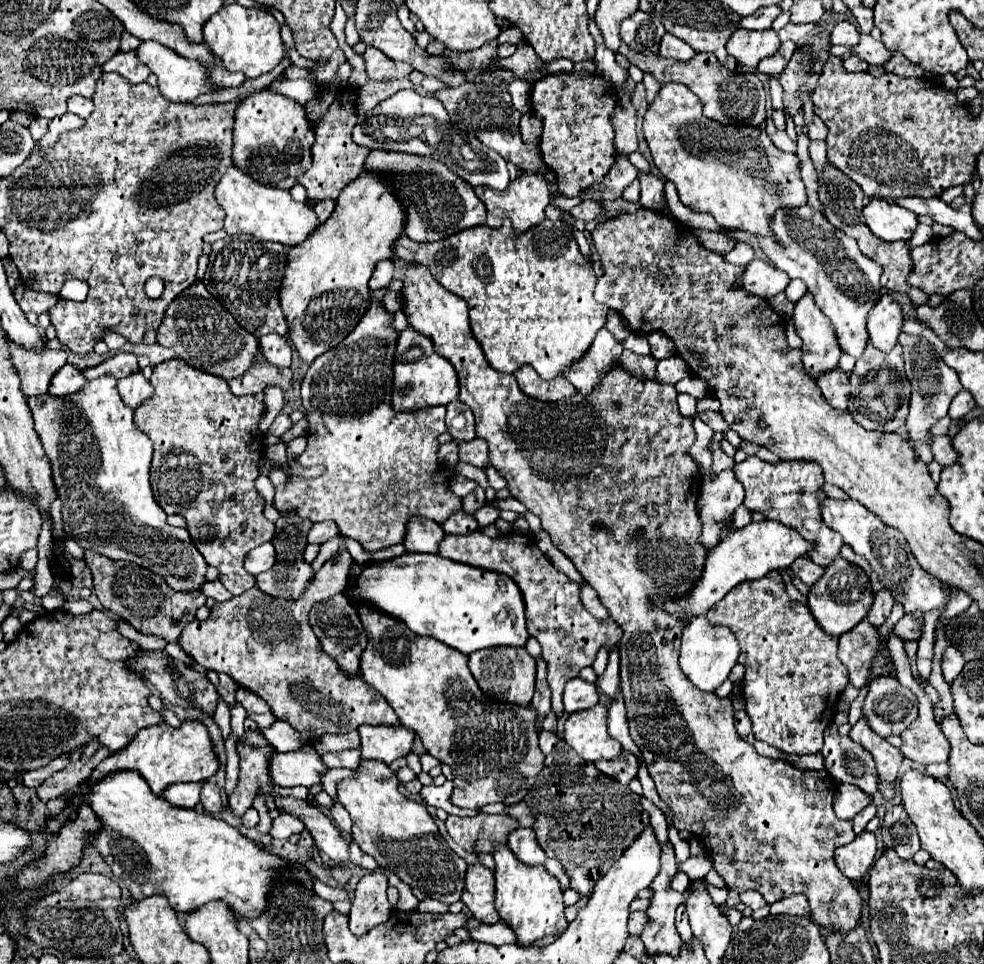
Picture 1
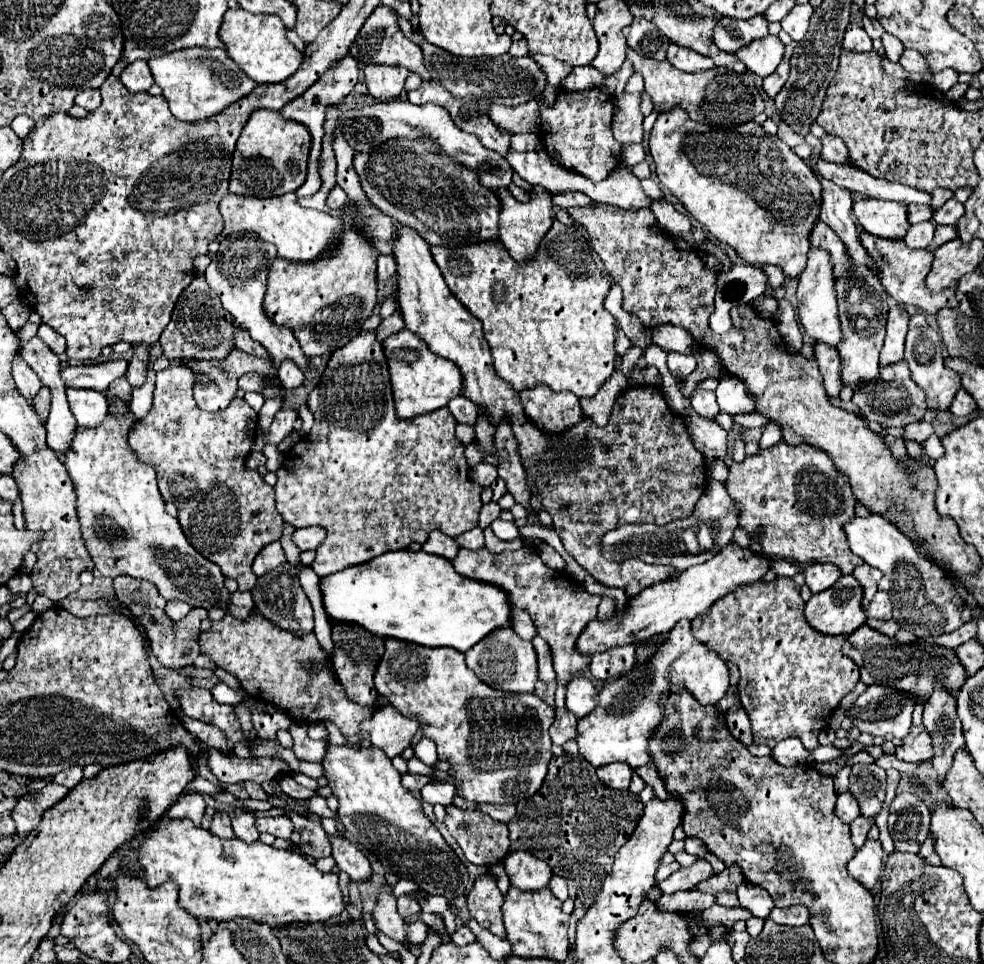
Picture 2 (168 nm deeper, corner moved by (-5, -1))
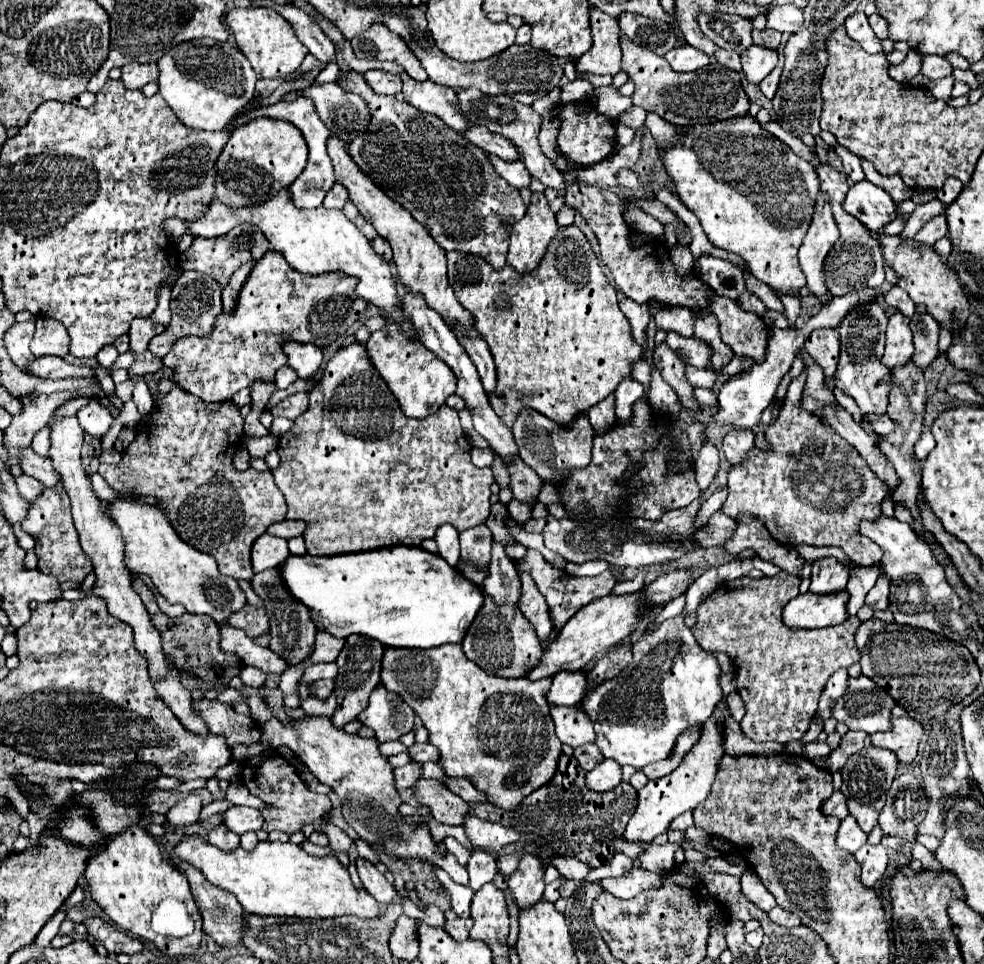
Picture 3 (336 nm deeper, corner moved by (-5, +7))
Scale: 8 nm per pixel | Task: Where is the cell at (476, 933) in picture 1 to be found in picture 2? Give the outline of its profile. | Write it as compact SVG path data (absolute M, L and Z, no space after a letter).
M461 926L461 928L457 928L457 930L451 934L451 942L453 942L455 946L465 946L465 944L475 942L475 936L473 936L473 932L471 932L467 926Z

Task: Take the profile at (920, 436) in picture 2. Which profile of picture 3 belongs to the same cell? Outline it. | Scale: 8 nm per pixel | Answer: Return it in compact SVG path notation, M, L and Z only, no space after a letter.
M863 414L863 418L873 422L873 428L879 436L887 436L889 432L895 430L895 422L889 416L867 416L867 414Z

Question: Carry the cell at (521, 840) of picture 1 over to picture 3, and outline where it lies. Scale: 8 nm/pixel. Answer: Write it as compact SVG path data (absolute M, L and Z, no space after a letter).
M523 854L517 868L509 874L509 890L515 896L519 908L535 904L545 890L545 870L537 854Z

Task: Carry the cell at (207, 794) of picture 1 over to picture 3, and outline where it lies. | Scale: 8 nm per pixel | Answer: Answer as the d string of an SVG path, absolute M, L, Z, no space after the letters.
M219 824L217 828L213 828L213 832L207 834L207 842L215 844L217 848L221 848L225 852L229 852L229 850L235 850L239 846L239 834L227 832L227 828Z

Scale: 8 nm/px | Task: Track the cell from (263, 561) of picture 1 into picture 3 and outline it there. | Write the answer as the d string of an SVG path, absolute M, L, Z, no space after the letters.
M263 534L253 544L253 552L251 552L253 570L263 572L267 568L277 568L283 564L283 560L287 560L287 556L291 556L287 548L287 540L271 534Z

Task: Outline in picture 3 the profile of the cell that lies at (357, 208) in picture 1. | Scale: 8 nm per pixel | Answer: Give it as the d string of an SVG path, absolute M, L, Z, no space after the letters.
M269 250L263 256L263 260L259 260L259 264L253 266L249 280L245 282L239 294L237 310L231 316L227 314L219 316L211 336L203 336L203 338L185 336L183 340L177 340L173 350L163 358L163 364L175 368L175 382L179 382L183 390L199 396L205 402L227 402L241 388L249 388L253 380L275 378L275 372L287 364L287 356L283 354L282 349L285 340L295 340L295 342L305 342L305 344L315 344L319 348L325 348L327 344L345 336L349 328L355 322L359 322L367 310L367 302L359 298L355 292L357 282L359 280L343 272L325 272L317 276L297 272L287 264L287 260L279 252Z

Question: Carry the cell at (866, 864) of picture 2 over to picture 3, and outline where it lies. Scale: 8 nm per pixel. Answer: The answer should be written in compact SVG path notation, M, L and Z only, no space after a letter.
M865 844L853 856L861 866L861 882L867 888L871 888L887 870L887 848L883 844Z

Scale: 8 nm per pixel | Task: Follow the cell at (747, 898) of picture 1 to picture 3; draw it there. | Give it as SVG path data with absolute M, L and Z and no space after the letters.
M745 870L741 874L741 890L747 900L751 900L757 908L765 912L769 912L775 906L775 898L771 896L771 892L767 892L767 888L759 880L759 876L755 876L753 870Z

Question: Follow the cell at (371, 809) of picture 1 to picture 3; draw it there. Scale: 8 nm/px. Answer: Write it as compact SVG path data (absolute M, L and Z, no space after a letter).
M305 716L295 720L293 726L283 726L279 720L271 718L261 726L261 740L251 746L235 746L233 758L243 762L251 756L263 754L267 748L287 746L291 748L307 768L319 778L319 782L331 786L331 790L339 796L343 816L351 828L371 846L383 846L387 854L397 856L399 860L407 858L421 858L427 860L433 868L445 870L457 884L467 886L469 876L467 868L457 862L457 858L445 850L445 856L439 854L439 844L433 840L427 822L403 822L399 806L403 804L399 790L395 786L393 766L389 760L379 752L379 742L375 738L361 738L357 734L347 734L331 724L329 718L313 718Z

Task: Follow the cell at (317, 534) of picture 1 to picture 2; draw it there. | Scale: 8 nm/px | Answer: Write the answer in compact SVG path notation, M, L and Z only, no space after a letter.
M309 526L309 528L299 528L291 534L291 540L299 550L315 550L323 540L325 540L325 530L319 526Z

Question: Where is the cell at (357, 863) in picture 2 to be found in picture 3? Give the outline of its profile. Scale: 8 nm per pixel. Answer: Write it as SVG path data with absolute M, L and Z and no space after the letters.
M357 858L357 872L365 886L365 890L379 902L379 904L399 904L399 896L395 892L395 886L387 882L387 878L365 858Z

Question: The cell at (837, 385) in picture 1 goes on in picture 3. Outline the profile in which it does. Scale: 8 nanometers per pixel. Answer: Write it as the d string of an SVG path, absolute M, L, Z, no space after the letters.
M835 328L813 330L805 340L805 350L823 368L827 378L835 376L839 358L839 334Z

